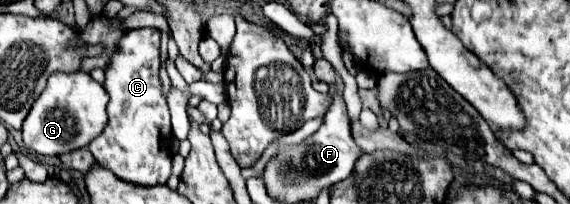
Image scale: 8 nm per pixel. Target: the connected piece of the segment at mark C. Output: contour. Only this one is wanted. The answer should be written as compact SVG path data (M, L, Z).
M149 27L131 29L127 35L123 35L105 71L105 89L109 93L109 123L103 133L87 147L101 167L107 167L127 183L143 187L165 185L171 177L169 145L173 133L169 123L169 107L161 93L159 81L159 41L159 29Z

